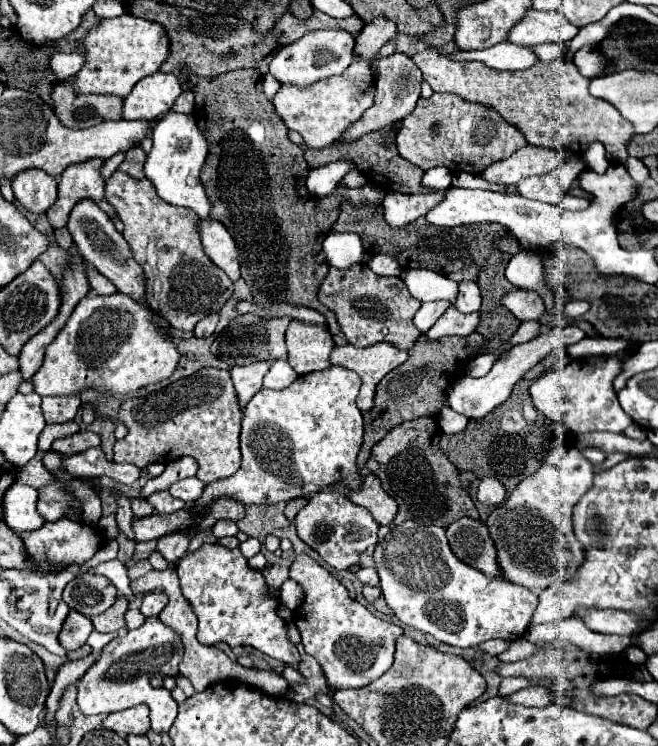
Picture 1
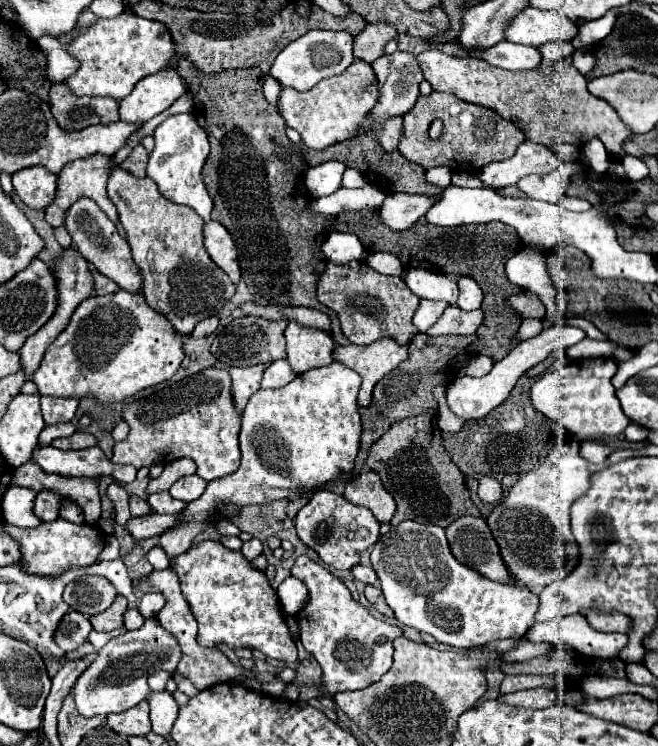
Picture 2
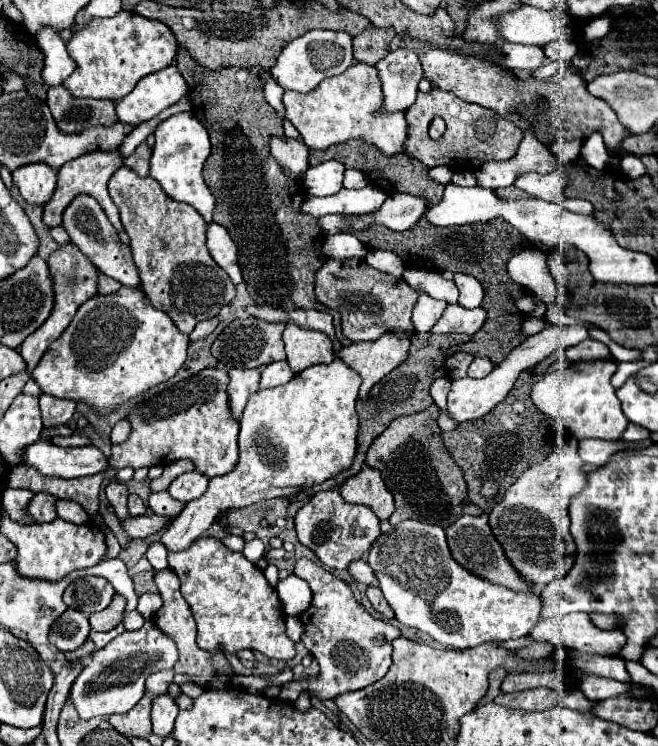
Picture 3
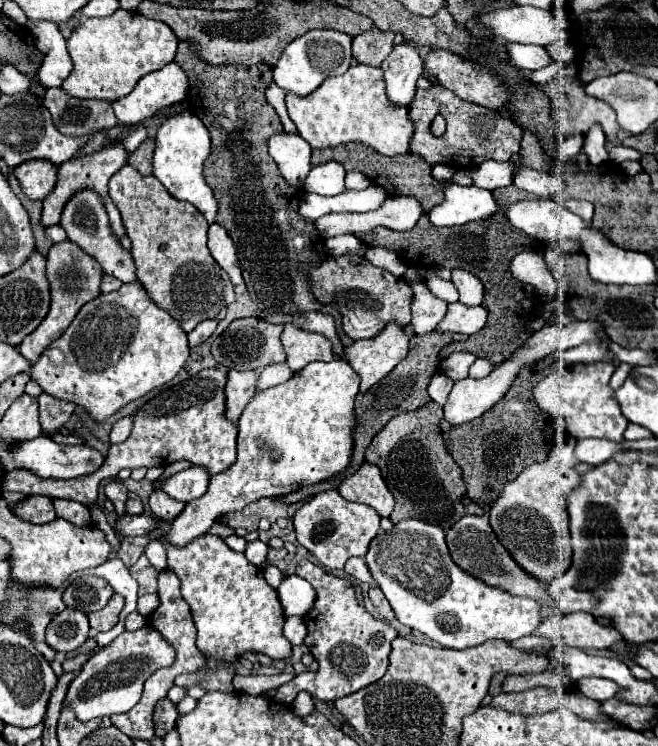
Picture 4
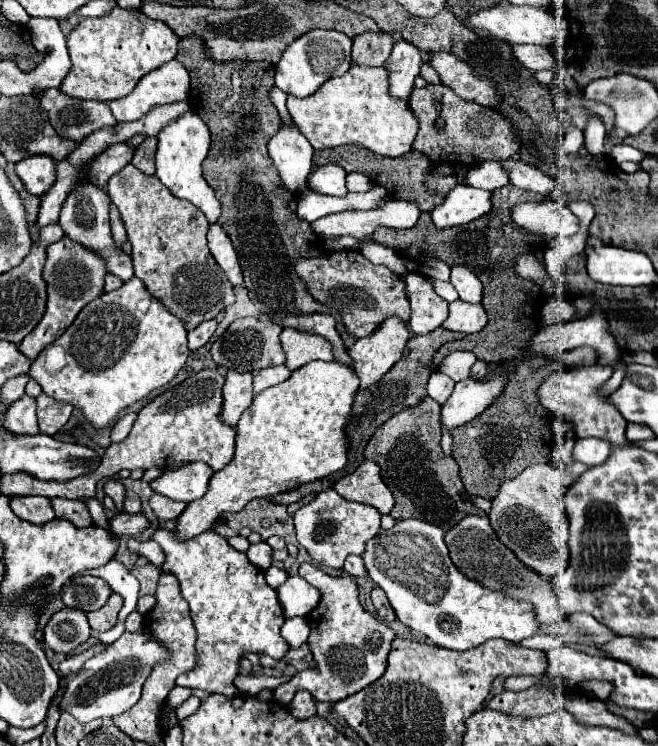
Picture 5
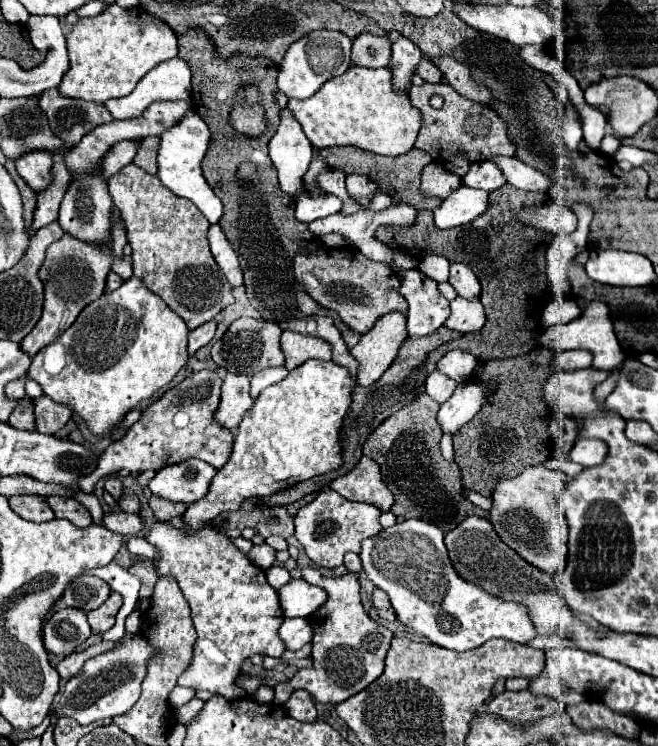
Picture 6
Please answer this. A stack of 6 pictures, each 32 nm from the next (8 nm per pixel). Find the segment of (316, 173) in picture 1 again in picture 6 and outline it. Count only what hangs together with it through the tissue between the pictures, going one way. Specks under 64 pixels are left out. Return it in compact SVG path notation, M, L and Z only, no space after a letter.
M328 166L324 172L320 172L320 176L316 176L316 186L328 194L346 200L348 192L344 186L344 178L346 178L346 174L340 172L340 168Z

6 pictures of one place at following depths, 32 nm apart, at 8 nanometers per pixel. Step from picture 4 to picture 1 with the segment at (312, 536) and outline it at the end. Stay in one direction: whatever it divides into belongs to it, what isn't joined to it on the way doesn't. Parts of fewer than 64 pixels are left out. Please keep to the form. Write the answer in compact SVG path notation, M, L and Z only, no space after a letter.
M320 492L312 496L310 502L298 512L294 522L298 538L306 542L312 550L316 550L322 560L336 570L346 570L352 564L358 564L362 552L378 542L378 524L374 522L370 512L366 508L358 508L338 492Z

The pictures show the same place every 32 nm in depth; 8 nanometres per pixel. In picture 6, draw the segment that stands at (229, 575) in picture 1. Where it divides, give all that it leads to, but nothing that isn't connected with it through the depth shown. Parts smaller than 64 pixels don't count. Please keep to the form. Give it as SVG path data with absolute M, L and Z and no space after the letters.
M156 522L146 538L156 544L160 550L160 560L154 562L158 576L172 576L178 580L184 598L190 604L194 628L198 632L198 640L194 644L194 660L192 666L178 678L178 686L188 686L194 690L208 690L210 694L220 694L228 700L247 696L234 680L240 674L240 666L246 658L254 654L266 654L272 658L280 658L286 650L284 642L278 636L278 628L282 624L282 608L278 602L278 592L266 582L266 574L262 568L254 566L246 554L242 554L228 536L214 528L204 528L196 534L184 534L180 528L172 528L168 522Z

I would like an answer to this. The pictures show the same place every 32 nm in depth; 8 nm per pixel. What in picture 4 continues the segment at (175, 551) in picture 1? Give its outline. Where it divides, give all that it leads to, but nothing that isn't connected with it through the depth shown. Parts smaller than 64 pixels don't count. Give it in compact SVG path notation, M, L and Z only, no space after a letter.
M334 358L332 362L312 362L300 372L296 372L288 382L256 392L238 420L236 464L232 464L232 468L228 468L226 472L212 476L206 494L186 504L184 512L172 522L172 528L166 534L168 542L180 548L192 542L194 538L202 536L212 526L212 522L216 522L216 518L222 514L228 514L232 510L242 510L244 506L260 498L278 498L288 492L294 492L294 488L318 484L344 470L350 464L352 448L354 448L354 438L352 438L356 428L354 398L358 394L358 386L360 386L360 376L346 362Z

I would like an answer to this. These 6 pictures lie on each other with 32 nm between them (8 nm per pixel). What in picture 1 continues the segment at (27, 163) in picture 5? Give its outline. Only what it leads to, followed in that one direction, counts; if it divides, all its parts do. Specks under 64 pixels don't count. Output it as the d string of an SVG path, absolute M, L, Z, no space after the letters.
M26 170L12 180L14 198L32 214L46 214L56 202L56 180L44 170Z

